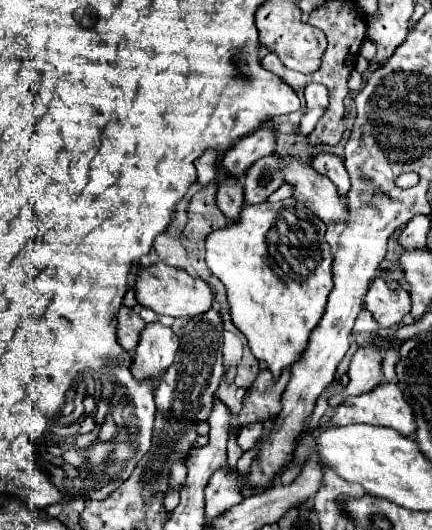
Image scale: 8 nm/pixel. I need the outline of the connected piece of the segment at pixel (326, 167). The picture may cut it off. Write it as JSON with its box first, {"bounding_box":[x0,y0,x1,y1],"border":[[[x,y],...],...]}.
{"bounding_box":[310,152,350,196],"border":[[[320,152],[314,158],[310,158],[310,166],[316,168],[316,172],[328,176],[336,184],[336,188],[338,188],[338,192],[342,196],[348,194],[350,176],[348,176],[348,172],[344,168],[342,158],[338,158],[336,154],[330,154],[330,152]]]}

